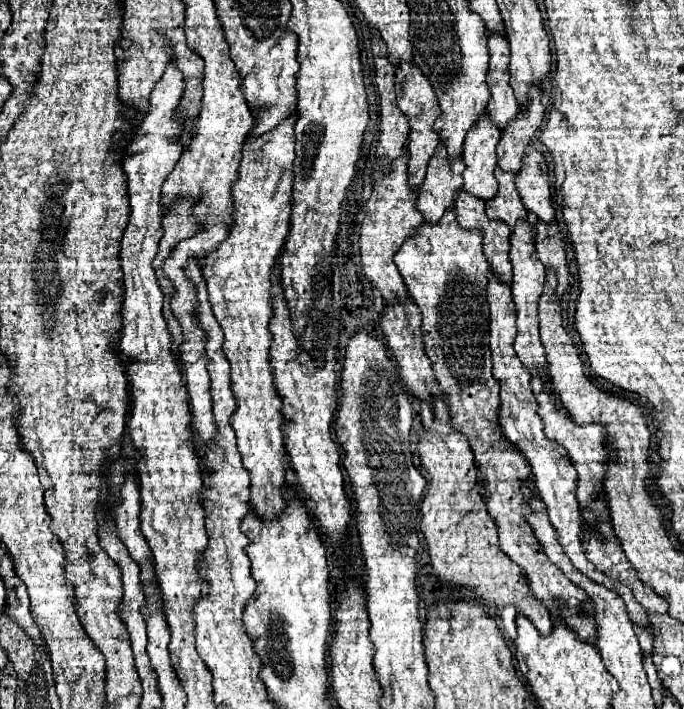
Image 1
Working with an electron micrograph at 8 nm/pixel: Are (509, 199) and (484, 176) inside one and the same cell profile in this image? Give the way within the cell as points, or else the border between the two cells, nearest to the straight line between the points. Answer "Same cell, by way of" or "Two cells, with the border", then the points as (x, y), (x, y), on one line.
Two cells, with the border (485, 202), (489, 201), (492, 197), (494, 197), (495, 192), (498, 192), (498, 182), (494, 173), (497, 166)

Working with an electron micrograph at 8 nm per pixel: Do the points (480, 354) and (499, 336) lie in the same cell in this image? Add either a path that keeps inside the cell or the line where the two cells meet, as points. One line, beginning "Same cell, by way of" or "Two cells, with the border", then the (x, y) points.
Two cells, with the border (490, 271), (487, 284), (487, 300), (490, 312), (489, 346), (493, 365), (492, 371), (500, 386), (501, 407), (498, 424), (501, 427), (501, 431)

